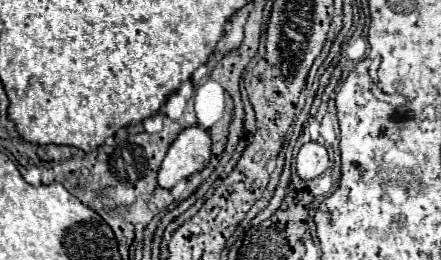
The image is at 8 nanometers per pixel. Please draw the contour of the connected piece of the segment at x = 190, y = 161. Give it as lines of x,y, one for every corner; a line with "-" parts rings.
190,126
178,134
178,138
168,148
168,154
158,172
158,184
162,188
172,188
184,178
202,172
212,158
212,138
210,132
200,126

